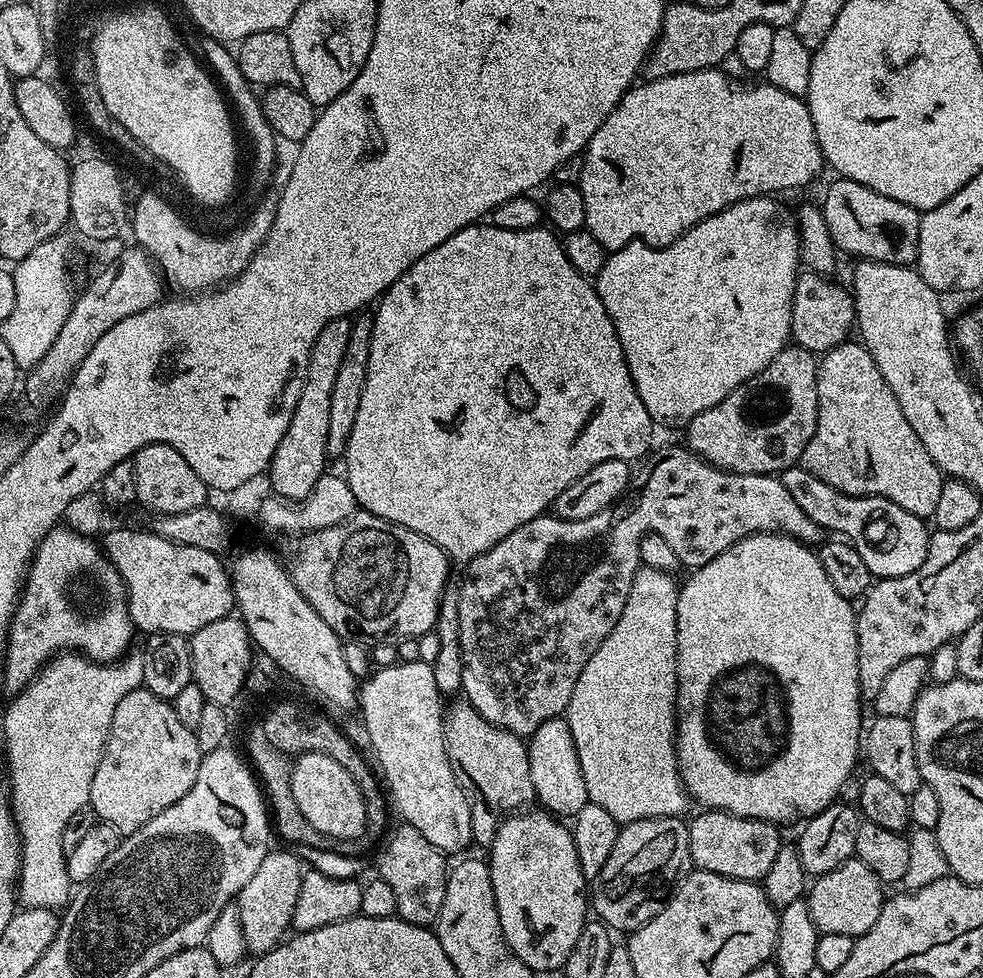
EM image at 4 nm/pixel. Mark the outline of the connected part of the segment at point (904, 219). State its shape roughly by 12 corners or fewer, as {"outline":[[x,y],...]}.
{"outline":[[836,178],[822,211],[841,253],[915,265],[921,213]]}

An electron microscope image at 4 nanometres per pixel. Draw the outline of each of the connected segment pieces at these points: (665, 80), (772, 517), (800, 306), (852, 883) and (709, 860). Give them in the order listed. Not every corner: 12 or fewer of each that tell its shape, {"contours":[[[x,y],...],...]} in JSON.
{"contours":[[[719,67],[628,89],[584,223],[665,248],[826,161],[807,103]],[[661,451],[633,504],[539,516],[467,561],[463,697],[567,713],[640,543],[688,567],[822,529],[782,480]],[[797,275],[791,341],[823,354],[849,339],[851,291]],[[853,858],[815,877],[817,933],[855,938],[878,922],[886,892]],[[704,810],[688,824],[693,865],[763,881],[782,847],[769,820]]]}

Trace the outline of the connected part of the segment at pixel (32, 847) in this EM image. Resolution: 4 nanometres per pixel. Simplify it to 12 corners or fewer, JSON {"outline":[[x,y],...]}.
{"outline":[[57,654],[4,712],[18,900],[73,891],[62,829],[89,807],[143,655]]}

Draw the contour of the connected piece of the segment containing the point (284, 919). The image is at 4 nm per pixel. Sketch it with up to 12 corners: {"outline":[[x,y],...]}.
{"outline":[[270,850],[234,901],[259,958],[285,939],[305,869]]}

